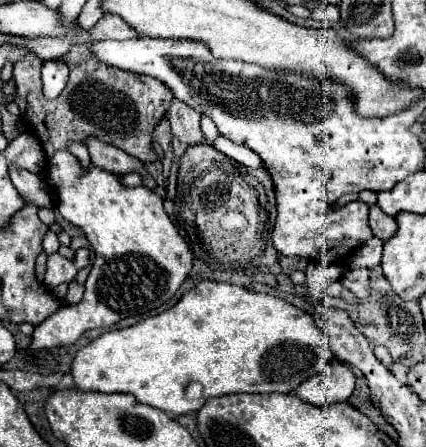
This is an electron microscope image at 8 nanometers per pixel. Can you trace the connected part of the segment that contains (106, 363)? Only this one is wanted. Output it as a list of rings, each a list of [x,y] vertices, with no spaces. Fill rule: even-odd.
[[[200,282],[188,290],[174,308],[146,318],[130,328],[110,330],[80,348],[72,360],[72,376],[78,390],[132,394],[142,404],[180,416],[200,410],[210,396],[236,392],[288,394],[310,376],[316,376],[332,360],[334,354],[330,352],[328,338],[308,312],[276,296],[252,292],[242,286],[226,282]]]

